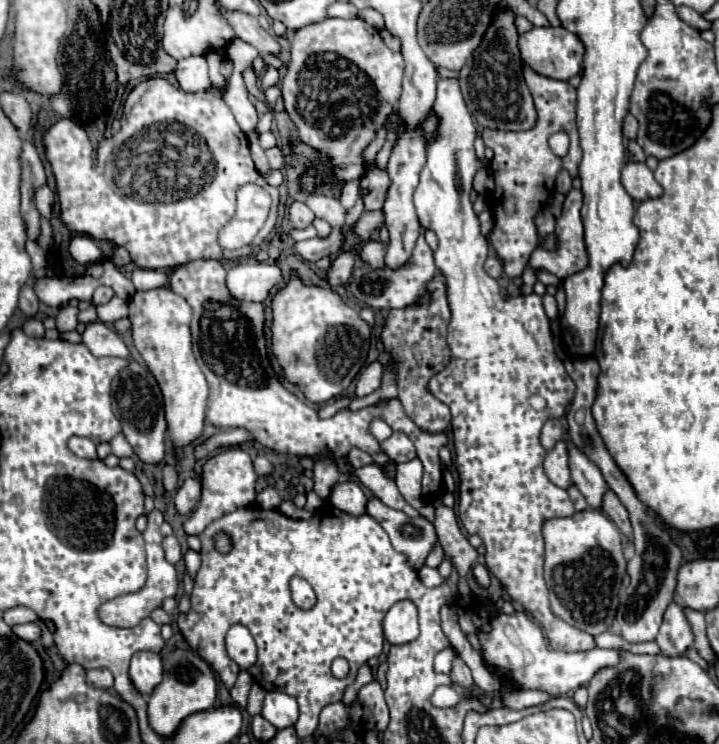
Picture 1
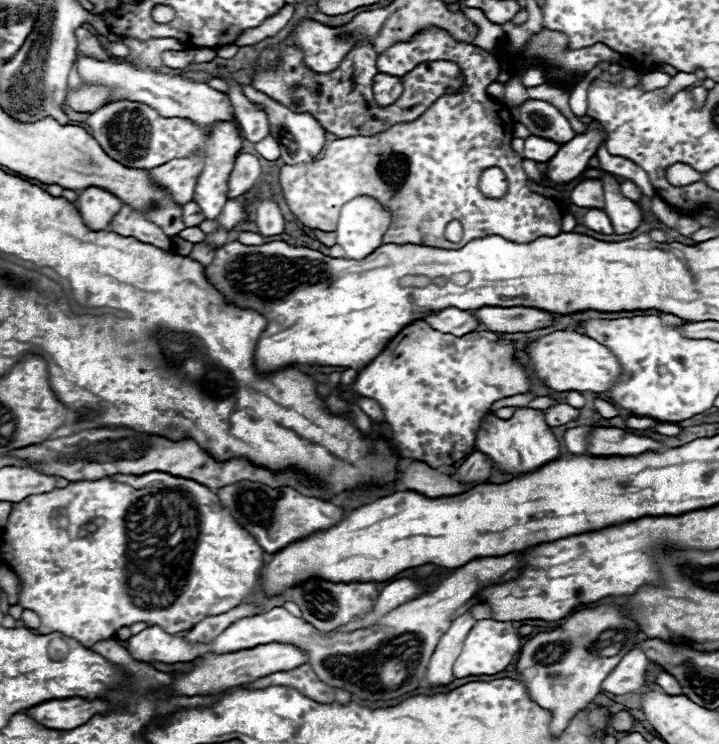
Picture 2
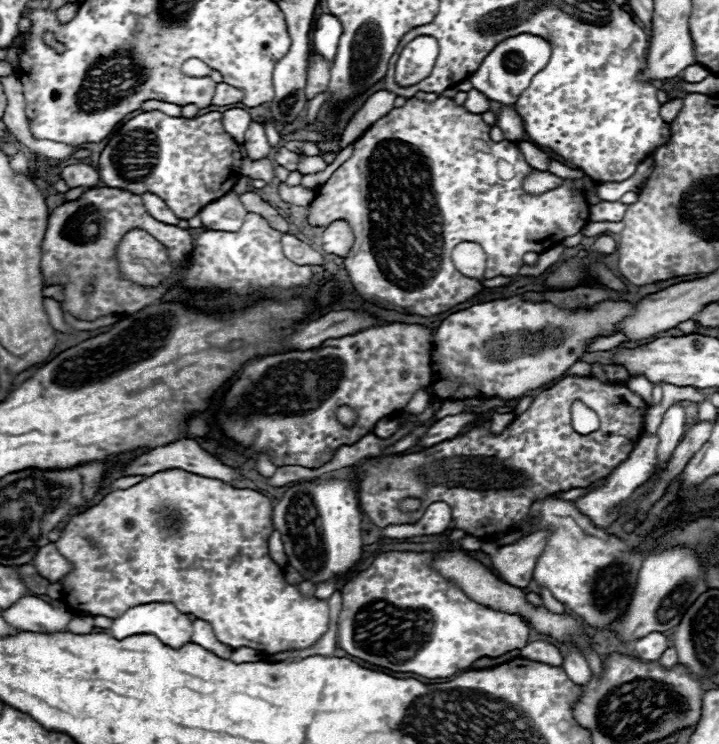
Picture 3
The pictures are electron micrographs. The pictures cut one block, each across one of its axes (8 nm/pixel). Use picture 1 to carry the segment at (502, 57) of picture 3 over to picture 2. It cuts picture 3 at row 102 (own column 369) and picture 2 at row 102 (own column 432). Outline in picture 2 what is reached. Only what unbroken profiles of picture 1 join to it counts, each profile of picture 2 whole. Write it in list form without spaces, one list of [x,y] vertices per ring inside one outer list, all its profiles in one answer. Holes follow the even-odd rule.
[[[526,100],[520,106],[520,120],[532,134],[540,138],[552,138],[552,142],[570,142],[574,138],[574,130],[570,122],[558,112],[556,106],[542,100]]]

